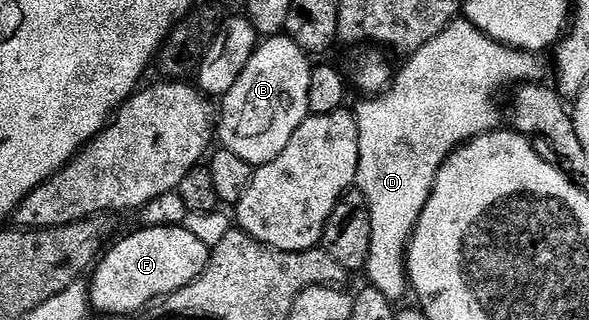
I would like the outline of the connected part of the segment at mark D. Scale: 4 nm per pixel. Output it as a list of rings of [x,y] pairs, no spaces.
[[[454,20],[449,23],[447,28],[443,28],[443,32],[439,32],[439,36],[435,36],[435,40],[431,40],[427,44],[423,44],[423,48],[419,48],[414,54],[408,55],[404,59],[405,67],[398,69],[394,73],[392,83],[388,90],[383,94],[366,97],[358,104],[355,109],[355,117],[357,120],[357,139],[359,140],[359,156],[357,157],[357,180],[356,185],[363,192],[365,203],[369,205],[369,215],[371,216],[371,252],[367,256],[367,264],[363,271],[364,277],[367,276],[368,285],[374,286],[383,296],[387,296],[389,301],[397,304],[406,293],[410,293],[409,271],[407,269],[407,251],[409,248],[409,239],[413,236],[413,229],[417,226],[419,216],[423,212],[423,208],[431,192],[433,191],[433,181],[437,179],[439,168],[449,159],[450,154],[457,149],[458,146],[469,142],[473,138],[477,138],[480,134],[488,134],[498,129],[497,122],[497,106],[493,103],[493,97],[500,92],[504,86],[512,87],[514,84],[525,84],[530,81],[529,78],[533,74],[533,58],[532,53],[523,50],[513,50],[509,46],[504,46],[498,42],[492,42],[486,34],[480,34],[472,24],[464,20]]]

